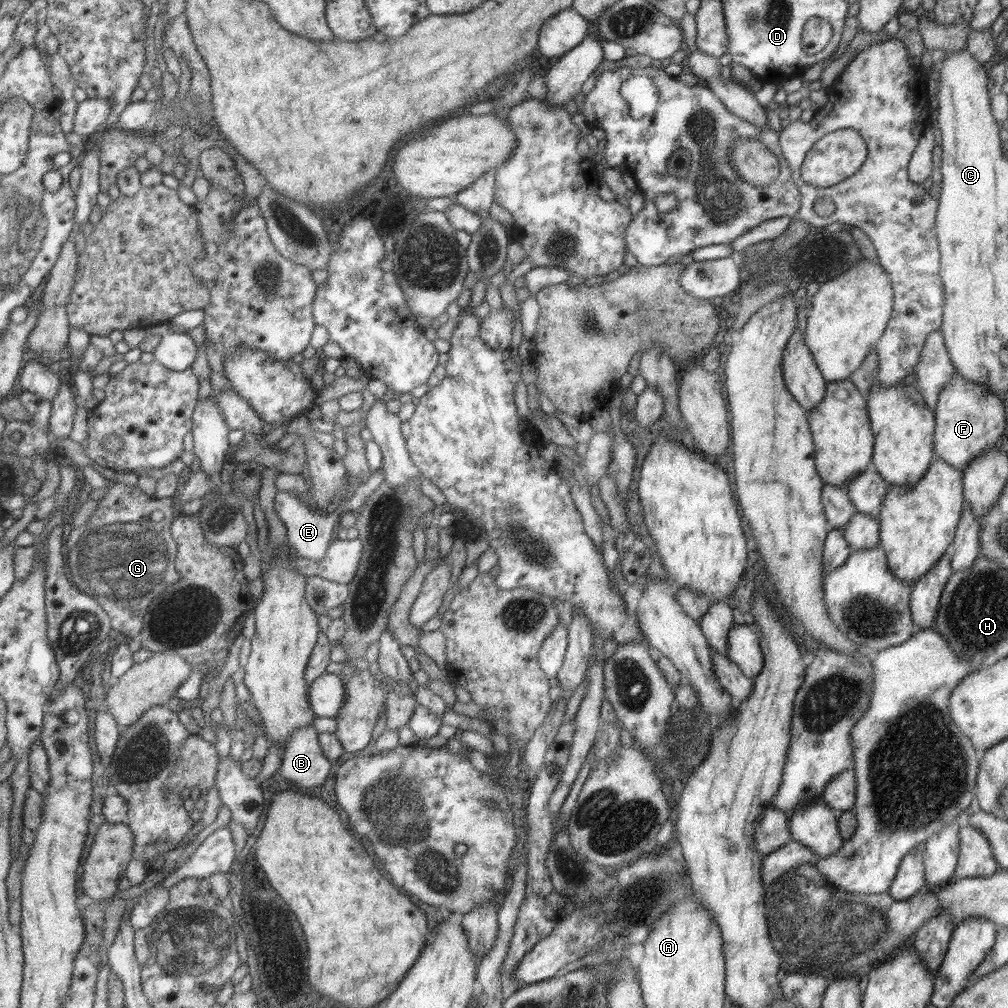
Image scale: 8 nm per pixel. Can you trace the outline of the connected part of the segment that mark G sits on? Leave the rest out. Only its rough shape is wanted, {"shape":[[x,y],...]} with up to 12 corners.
{"shape":[[115,483],[67,554],[129,639],[179,581],[175,497]]}

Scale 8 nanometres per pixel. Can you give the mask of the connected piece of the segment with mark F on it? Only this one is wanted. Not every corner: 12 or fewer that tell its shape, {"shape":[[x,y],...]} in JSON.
{"shape":[[953,373],[933,410],[935,458],[962,470],[994,447],[1001,397]]}

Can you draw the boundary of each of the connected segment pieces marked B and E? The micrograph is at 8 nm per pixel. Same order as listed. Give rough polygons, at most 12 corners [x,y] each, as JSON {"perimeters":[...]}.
{"perimeters":[[[314,726],[295,728],[282,748],[279,775],[321,784],[335,763]],[[277,491],[274,511],[299,556],[318,561],[336,516]]]}

